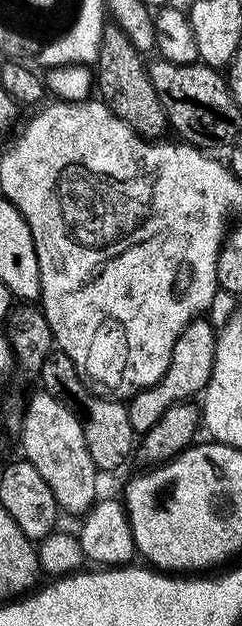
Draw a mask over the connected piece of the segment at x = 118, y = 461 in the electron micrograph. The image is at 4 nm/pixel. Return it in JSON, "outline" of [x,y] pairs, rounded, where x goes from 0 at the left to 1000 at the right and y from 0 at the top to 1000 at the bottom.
{"outline":[[[248,561],[202,564],[194,573],[178,575],[161,607],[169,607],[165,620],[182,626],[256,641],[331,669],[343,701],[360,701],[360,720],[376,725],[376,740],[393,740],[409,752],[483,749],[545,724],[554,728],[558,693],[541,682],[529,645],[512,639],[471,637],[450,631],[397,634],[364,621],[372,617],[335,591],[310,586],[310,580],[293,580],[281,567]]]}

